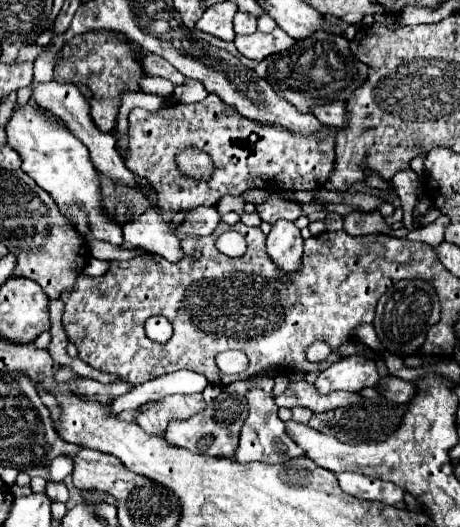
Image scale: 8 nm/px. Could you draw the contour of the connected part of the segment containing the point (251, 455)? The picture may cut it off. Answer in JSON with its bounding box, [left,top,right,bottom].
[235,386,303,464]

